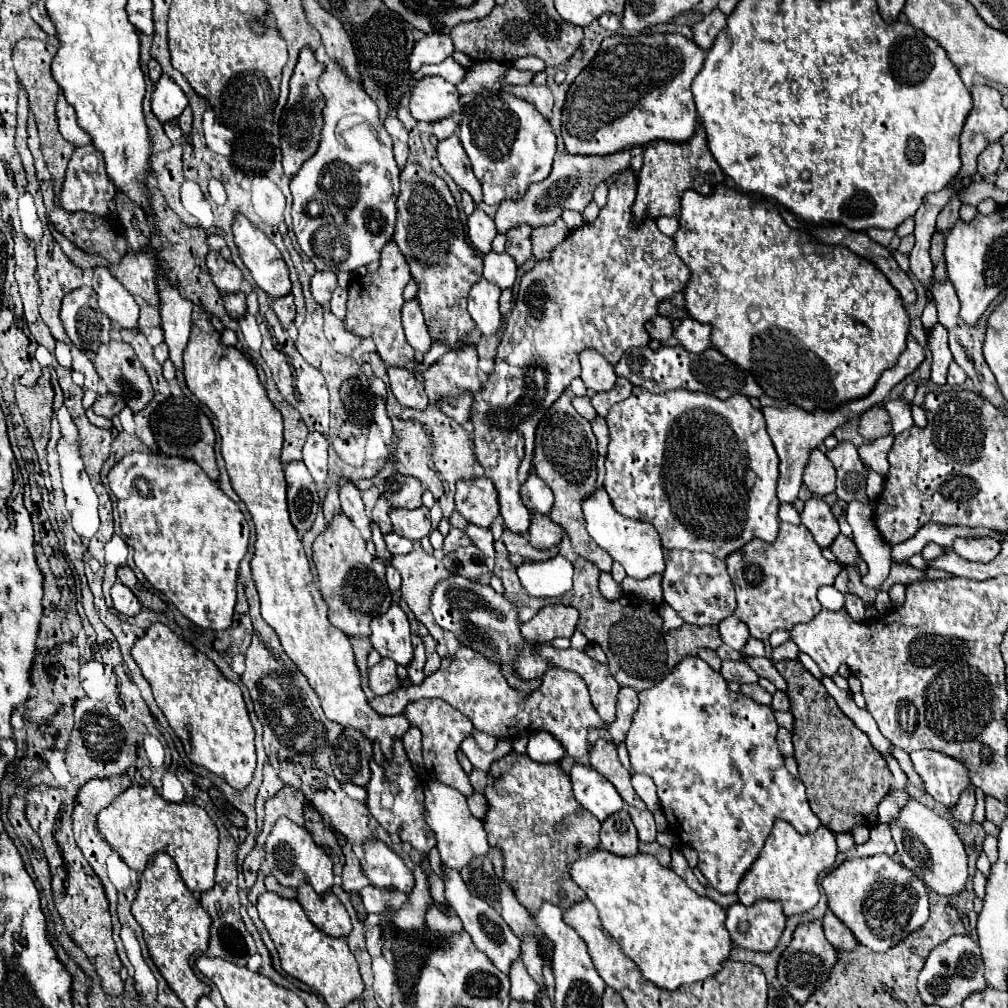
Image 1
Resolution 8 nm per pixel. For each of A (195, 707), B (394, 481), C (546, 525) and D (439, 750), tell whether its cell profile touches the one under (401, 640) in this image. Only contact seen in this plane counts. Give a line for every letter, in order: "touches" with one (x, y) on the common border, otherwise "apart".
A: apart
B: apart
C: apart
D: apart

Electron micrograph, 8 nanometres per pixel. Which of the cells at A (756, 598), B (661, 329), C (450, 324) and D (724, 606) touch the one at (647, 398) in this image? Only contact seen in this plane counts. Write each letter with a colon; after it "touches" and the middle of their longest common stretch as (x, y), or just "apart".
A: touches (753, 539)
B: apart
C: apart
D: touches (696, 551)

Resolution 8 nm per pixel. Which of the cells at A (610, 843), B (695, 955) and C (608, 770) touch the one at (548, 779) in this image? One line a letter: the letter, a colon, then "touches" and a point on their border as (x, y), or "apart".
A: touches (599, 833)
B: touches (570, 874)
C: apart

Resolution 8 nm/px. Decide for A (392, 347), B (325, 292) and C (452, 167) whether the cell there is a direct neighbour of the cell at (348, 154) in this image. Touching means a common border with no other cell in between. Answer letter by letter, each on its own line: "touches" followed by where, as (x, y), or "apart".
A: touches (382, 248)
B: touches (326, 270)
C: apart

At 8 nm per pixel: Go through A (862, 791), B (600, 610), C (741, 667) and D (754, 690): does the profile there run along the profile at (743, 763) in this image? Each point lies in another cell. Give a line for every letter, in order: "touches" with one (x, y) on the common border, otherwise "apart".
A: touches (808, 801)
B: touches (668, 674)
C: touches (721, 677)
D: touches (753, 699)

